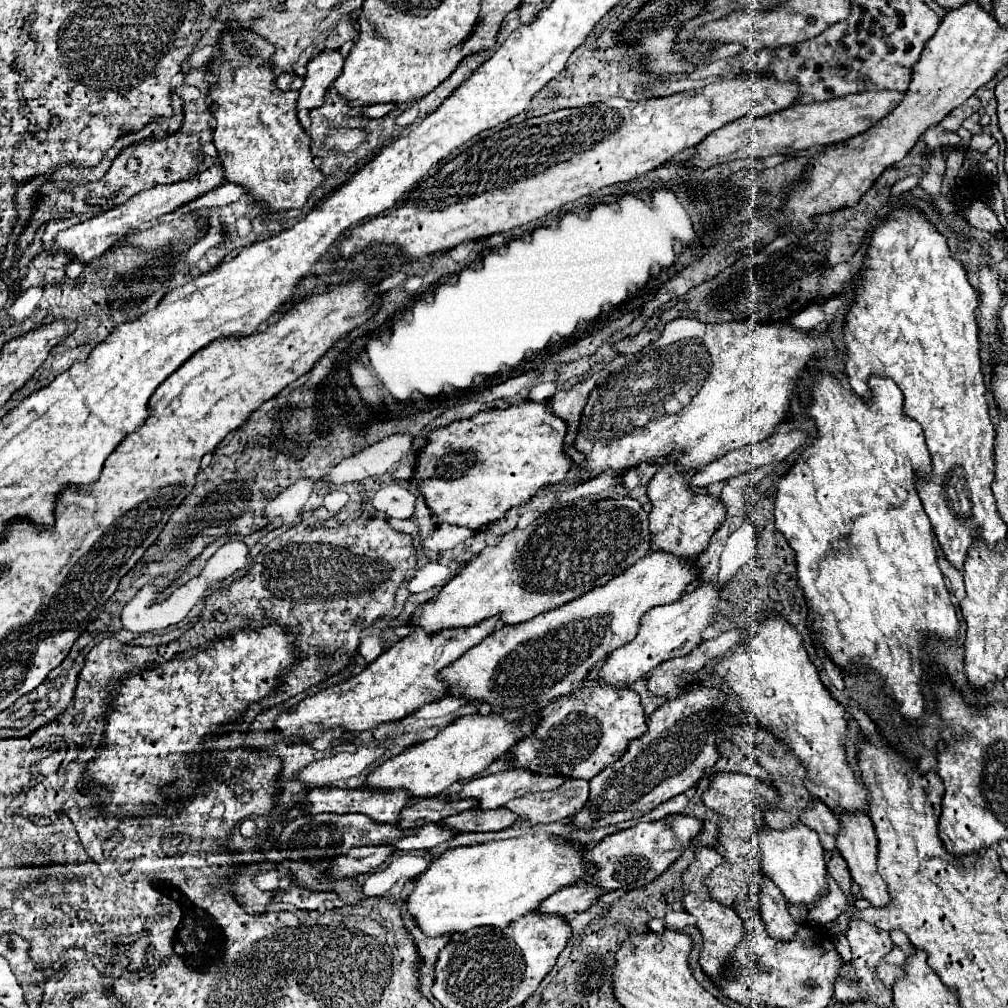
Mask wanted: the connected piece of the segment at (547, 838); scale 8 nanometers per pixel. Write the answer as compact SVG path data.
M543 829L527 831L513 839L447 849L425 873L417 875L417 885L407 899L407 909L423 933L431 937L481 925L509 927L509 923L521 915L537 911L541 899L547 899L553 891L591 879L597 869L585 861L585 851L583 845Z

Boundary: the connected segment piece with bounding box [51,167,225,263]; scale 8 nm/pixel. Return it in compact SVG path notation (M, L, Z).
M209 167L205 171L201 171L199 175L195 175L193 179L187 179L187 181L179 181L179 183L171 183L171 185L157 185L149 191L143 191L141 195L135 195L131 197L127 203L123 205L117 205L93 219L87 219L83 223L77 223L65 231L59 231L59 235L55 237L53 241L53 247L51 247L51 253L53 255L59 255L59 253L65 253L65 255L73 255L73 259L79 259L79 261L85 261L89 263L93 257L97 255L103 255L111 245L119 243L121 239L125 239L129 231L135 231L137 227L141 227L141 221L151 221L151 219L159 219L171 211L175 211L177 207L197 199L199 195L203 195L205 191L217 187L221 181L223 181L223 169L221 167Z

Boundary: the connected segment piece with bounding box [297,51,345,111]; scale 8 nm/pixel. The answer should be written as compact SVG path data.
M321 51L317 57L309 61L303 87L299 89L297 111L315 109L323 105L327 87L343 73L343 61L345 57L339 51Z

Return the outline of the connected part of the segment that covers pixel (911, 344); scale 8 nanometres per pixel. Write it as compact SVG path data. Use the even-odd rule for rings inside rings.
M901 207L893 211L887 221L875 229L867 257L869 269L859 281L857 299L845 323L845 375L853 391L867 401L871 399L869 377L889 377L901 389L905 413L921 423L933 457L933 479L919 483L917 491L947 561L955 569L961 569L969 547L975 545L977 539L993 549L1007 535L1007 525L997 511L991 491L995 479L995 427L989 419L981 375L979 327L975 319L977 295L967 281L965 269L951 259L947 239L923 219L917 209Z

